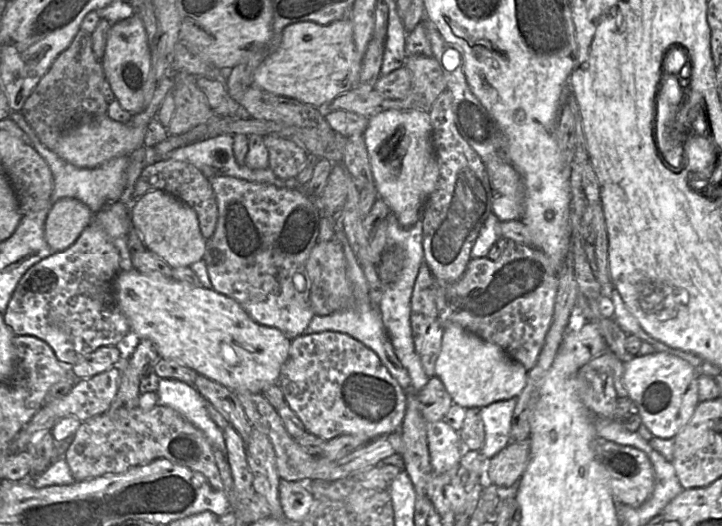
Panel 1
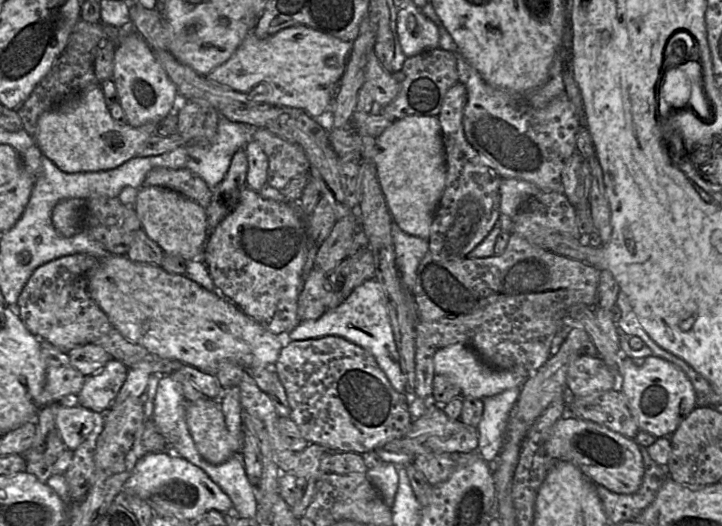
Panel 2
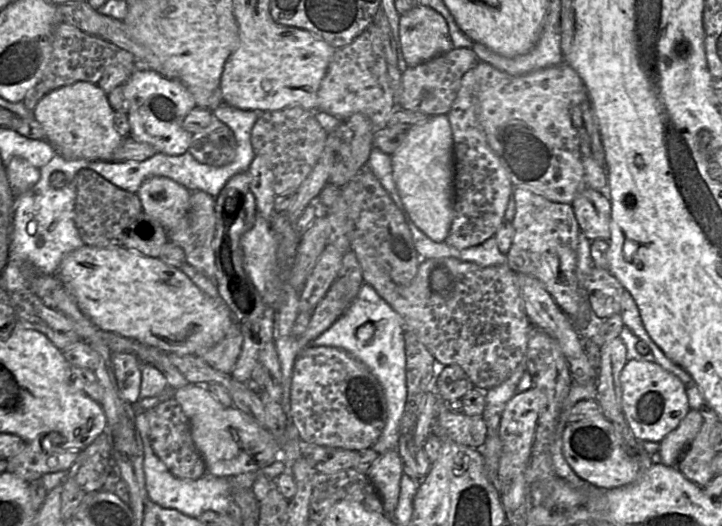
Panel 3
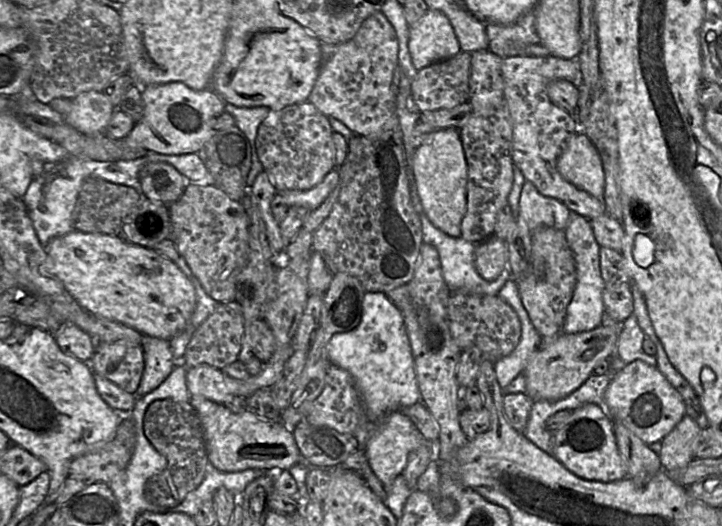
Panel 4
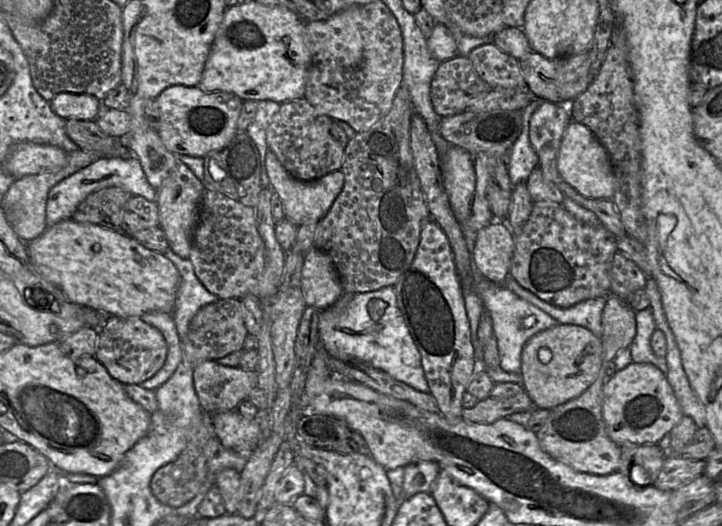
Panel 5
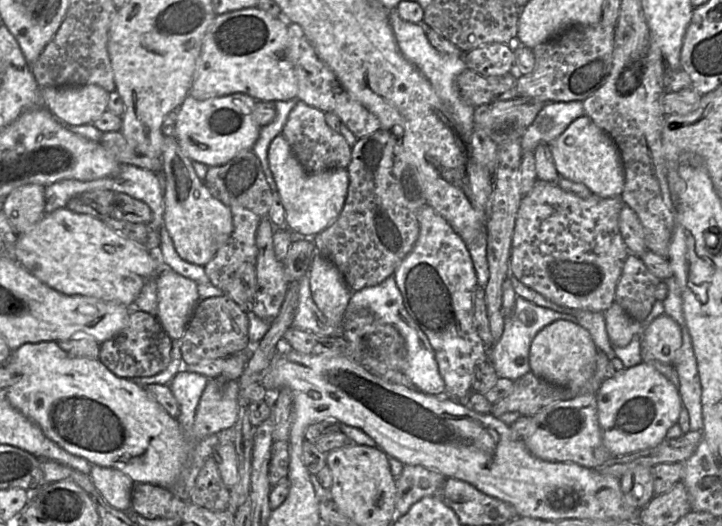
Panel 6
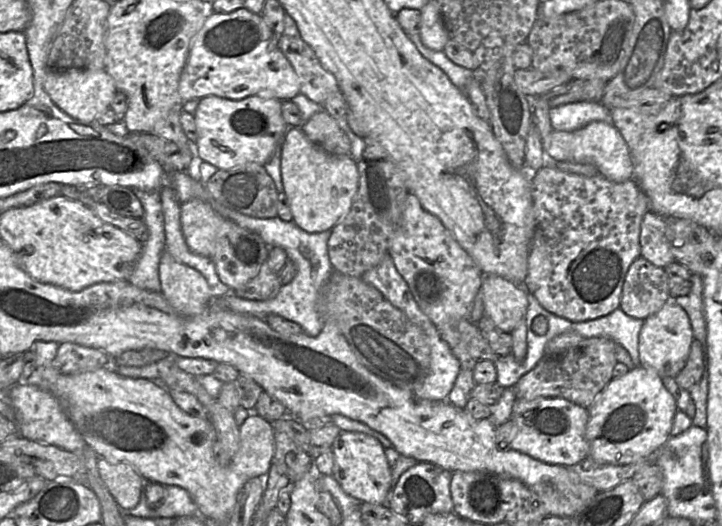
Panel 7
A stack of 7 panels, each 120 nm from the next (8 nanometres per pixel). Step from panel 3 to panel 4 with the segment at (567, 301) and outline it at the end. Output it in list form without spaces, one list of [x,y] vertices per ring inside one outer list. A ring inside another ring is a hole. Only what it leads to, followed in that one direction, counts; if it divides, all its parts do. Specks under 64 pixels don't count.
[[[525,180],[521,189],[519,204],[516,215],[518,215],[533,232],[542,227],[552,227],[565,230],[572,211],[561,201],[541,194],[528,180]]]

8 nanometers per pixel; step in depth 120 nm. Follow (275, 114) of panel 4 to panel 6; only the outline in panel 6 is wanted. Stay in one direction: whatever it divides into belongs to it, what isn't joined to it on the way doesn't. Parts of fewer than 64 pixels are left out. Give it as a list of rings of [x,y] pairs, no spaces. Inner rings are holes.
[[[297,101],[290,111],[280,135],[286,139],[294,156],[308,174],[346,168],[350,163],[351,147],[345,138],[327,125],[323,111],[302,101]]]

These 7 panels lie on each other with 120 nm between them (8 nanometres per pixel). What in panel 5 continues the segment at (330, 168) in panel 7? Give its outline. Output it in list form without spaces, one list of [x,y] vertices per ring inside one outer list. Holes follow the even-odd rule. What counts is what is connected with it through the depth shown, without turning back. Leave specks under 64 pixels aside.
[[[268,149],[265,153],[265,169],[273,193],[282,200],[285,218],[296,226],[319,222],[332,206],[344,184],[344,175],[340,170],[312,181],[297,180],[284,169],[275,154]]]

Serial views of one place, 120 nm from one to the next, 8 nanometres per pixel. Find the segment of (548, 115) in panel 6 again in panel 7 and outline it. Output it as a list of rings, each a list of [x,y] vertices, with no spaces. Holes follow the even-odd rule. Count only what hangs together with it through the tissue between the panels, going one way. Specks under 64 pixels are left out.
[[[581,101],[552,107],[549,117],[555,131],[574,131],[594,121],[611,123],[610,111],[598,101]]]

